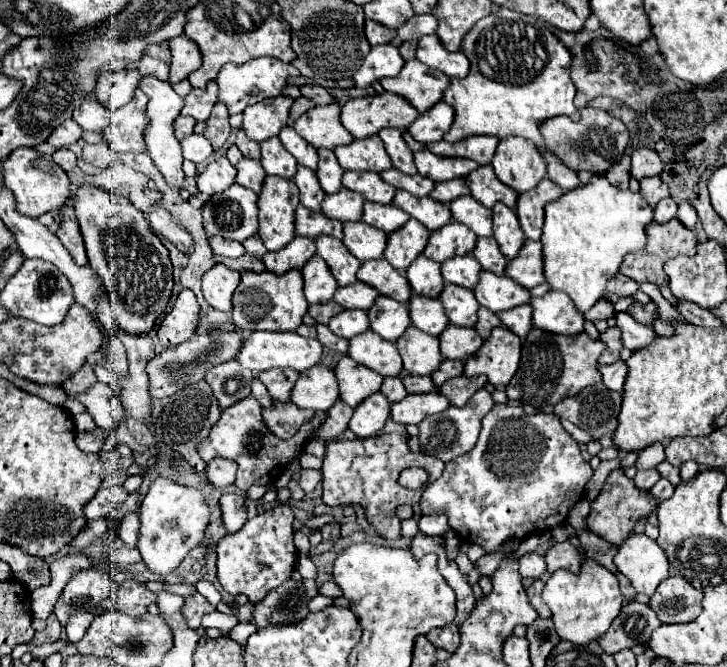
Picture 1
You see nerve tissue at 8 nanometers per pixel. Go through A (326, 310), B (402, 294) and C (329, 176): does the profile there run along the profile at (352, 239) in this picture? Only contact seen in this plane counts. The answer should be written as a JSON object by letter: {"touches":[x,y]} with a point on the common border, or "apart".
{"A":"apart","B":{"touches":[371,260]},"C":"apart"}

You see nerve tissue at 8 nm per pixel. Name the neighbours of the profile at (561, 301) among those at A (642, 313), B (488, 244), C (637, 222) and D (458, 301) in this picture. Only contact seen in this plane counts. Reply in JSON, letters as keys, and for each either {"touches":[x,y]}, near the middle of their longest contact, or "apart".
{"A":"apart","B":"apart","C":{"touches":[569,297]},"D":"apart"}

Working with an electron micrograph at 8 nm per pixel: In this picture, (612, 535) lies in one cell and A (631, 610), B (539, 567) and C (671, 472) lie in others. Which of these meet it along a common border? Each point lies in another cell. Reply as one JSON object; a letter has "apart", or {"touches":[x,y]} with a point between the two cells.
{"A":"apart","B":"apart","C":"apart"}

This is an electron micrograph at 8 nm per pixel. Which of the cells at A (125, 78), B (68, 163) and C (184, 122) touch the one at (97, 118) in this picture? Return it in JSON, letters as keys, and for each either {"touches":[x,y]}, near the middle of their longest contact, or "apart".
{"A":{"touches":[100,103]},"B":"apart","C":"apart"}

